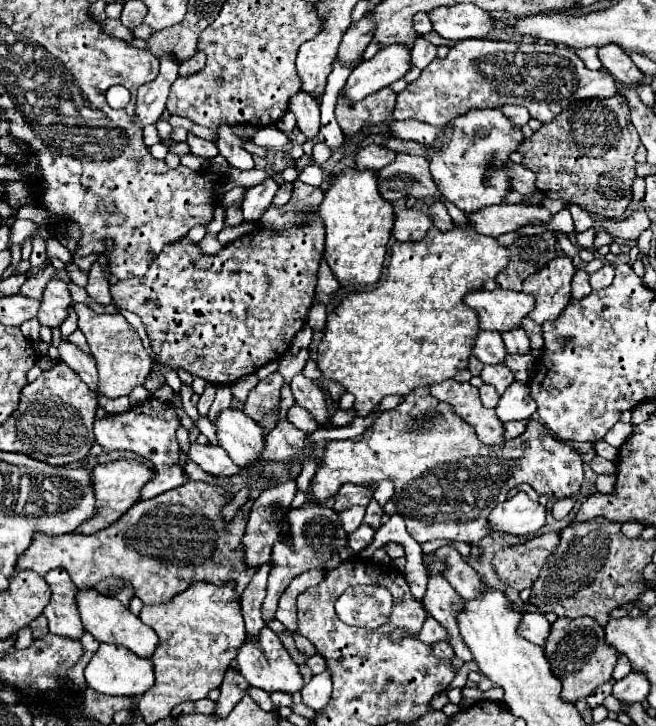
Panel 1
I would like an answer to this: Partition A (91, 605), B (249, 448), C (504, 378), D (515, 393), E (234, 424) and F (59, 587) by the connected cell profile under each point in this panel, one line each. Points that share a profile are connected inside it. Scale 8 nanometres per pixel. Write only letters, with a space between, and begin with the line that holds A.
A
B E
C
D
F

